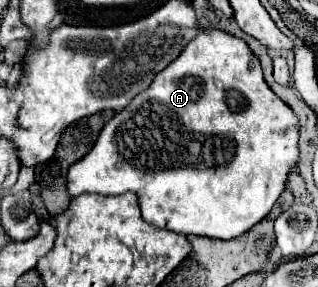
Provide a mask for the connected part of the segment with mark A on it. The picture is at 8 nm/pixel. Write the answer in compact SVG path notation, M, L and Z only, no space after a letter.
M200 27L196 37L186 45L186 49L178 55L178 59L174 59L162 73L158 73L158 77L154 77L152 85L144 91L144 97L140 97L140 95L134 97L134 101L130 101L130 105L124 111L116 113L104 125L104 129L100 131L100 137L96 139L96 145L92 147L92 151L70 167L70 171L68 171L68 193L72 197L76 197L76 195L82 195L82 193L120 195L120 193L126 193L126 191L134 191L134 193L138 193L142 217L150 225L156 225L160 229L170 229L170 231L176 231L176 233L182 233L182 235L236 239L242 233L246 233L248 229L252 229L258 221L262 221L270 213L276 199L280 197L280 193L286 187L288 175L298 169L298 159L300 159L298 137L300 137L298 115L282 99L278 99L276 93L268 87L268 83L264 81L264 75L262 75L260 61L250 51L246 41L242 41L242 39L238 39L238 37L234 37L226 31L220 31L220 29L202 29Z

